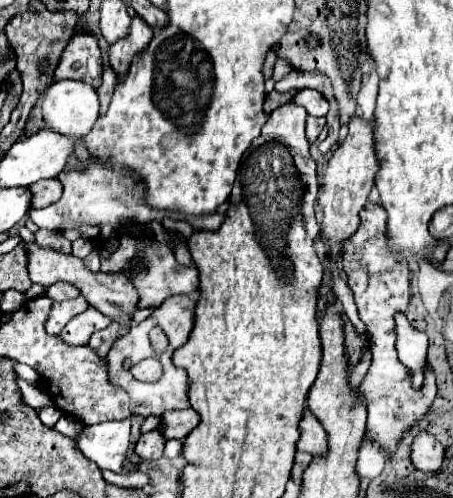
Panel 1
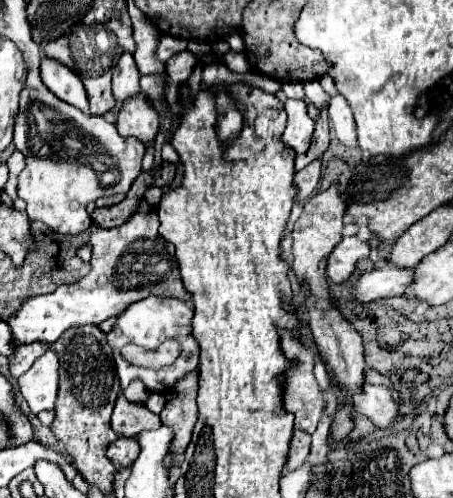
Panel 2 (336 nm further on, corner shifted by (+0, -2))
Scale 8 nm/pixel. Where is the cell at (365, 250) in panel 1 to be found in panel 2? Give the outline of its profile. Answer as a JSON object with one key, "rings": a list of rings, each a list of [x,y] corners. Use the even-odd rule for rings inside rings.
{"rings":[[[356,235],[344,237],[328,257],[326,265],[328,279],[344,283],[354,273],[354,265],[368,255],[370,255],[370,245],[366,241],[358,239]]]}

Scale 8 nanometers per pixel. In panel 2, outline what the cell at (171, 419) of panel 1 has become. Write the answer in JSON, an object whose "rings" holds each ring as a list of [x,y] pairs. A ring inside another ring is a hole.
{"rings":[[[118,395],[110,425],[118,435],[134,437],[134,433],[144,429],[158,429],[162,421],[158,415],[146,409],[146,403],[132,403],[124,395]]]}

